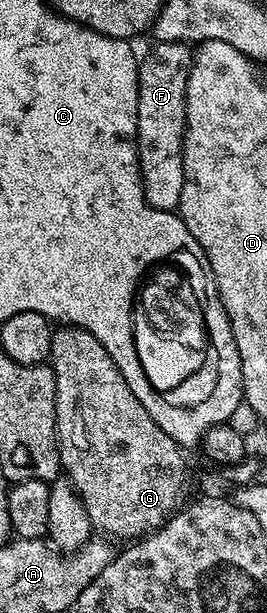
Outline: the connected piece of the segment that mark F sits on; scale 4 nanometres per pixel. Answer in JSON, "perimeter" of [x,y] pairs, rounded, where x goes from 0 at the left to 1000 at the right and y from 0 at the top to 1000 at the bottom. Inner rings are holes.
{"perimeter":[[[588,67],[577,73],[569,83],[558,85],[554,90],[543,91],[539,96],[521,96],[517,106],[524,116],[517,117],[517,202],[509,204],[509,246],[517,248],[517,254],[524,256],[524,285],[532,287],[532,294],[539,295],[539,325],[547,325],[558,333],[566,333],[577,339],[592,339],[596,343],[640,343],[655,344],[674,333],[674,321],[682,320],[682,300],[689,299],[689,197],[697,196],[697,131],[704,129],[704,114],[719,108],[719,91],[723,83],[708,80],[700,73],[685,69],[596,69]]]}

